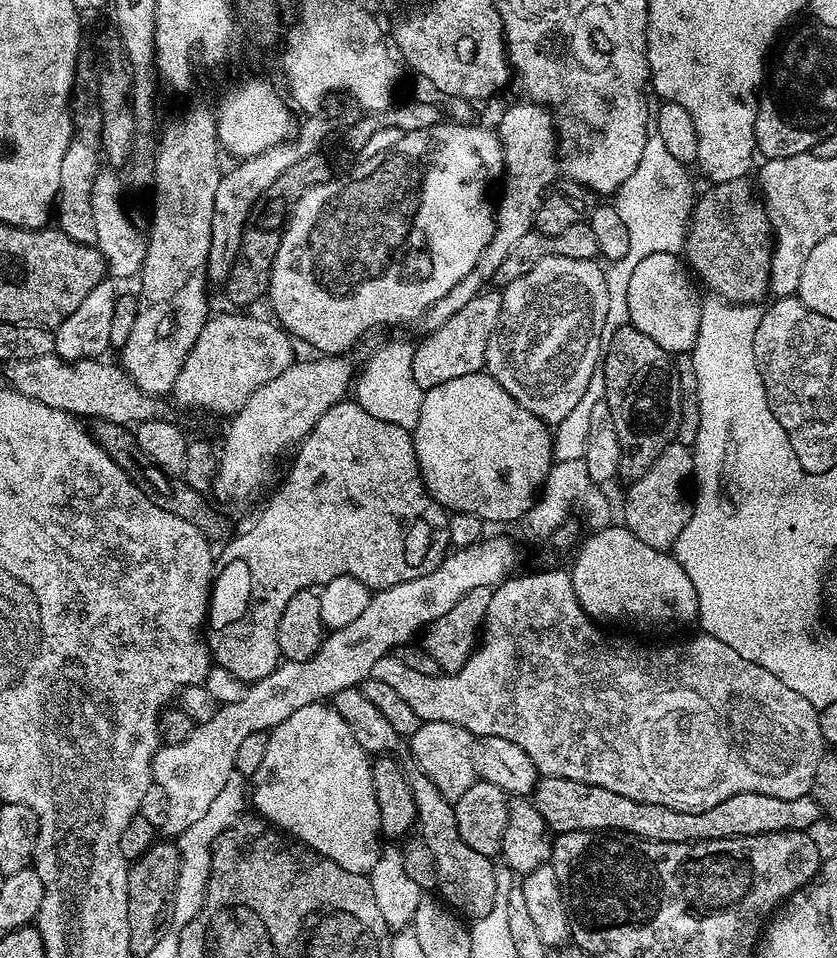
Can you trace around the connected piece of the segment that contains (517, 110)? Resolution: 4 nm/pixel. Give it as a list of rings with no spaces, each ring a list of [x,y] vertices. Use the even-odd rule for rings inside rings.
[[[519,102],[512,104],[500,116],[500,128],[498,135],[502,154],[504,155],[504,171],[502,173],[502,185],[504,193],[500,196],[500,204],[495,205],[496,229],[478,262],[450,294],[438,298],[434,306],[424,311],[422,317],[423,331],[425,333],[438,330],[449,318],[454,318],[470,298],[477,296],[485,287],[489,279],[495,277],[496,271],[506,262],[506,254],[514,250],[514,245],[526,234],[530,234],[536,227],[536,215],[542,206],[546,193],[553,187],[552,179],[558,176],[558,133],[554,127],[553,117],[549,109],[543,104],[531,102]],[[552,184],[552,185],[551,185]]]

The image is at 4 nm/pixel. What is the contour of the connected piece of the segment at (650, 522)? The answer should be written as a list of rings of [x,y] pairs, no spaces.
[[[673,442],[654,458],[654,466],[642,474],[642,478],[631,481],[627,485],[628,493],[624,496],[624,519],[622,524],[631,530],[635,537],[646,546],[654,546],[665,550],[671,549],[678,534],[692,517],[690,503],[690,481],[692,470],[693,449],[689,445]]]

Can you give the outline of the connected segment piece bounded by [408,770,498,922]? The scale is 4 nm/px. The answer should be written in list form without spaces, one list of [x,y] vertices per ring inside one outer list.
[[[416,770],[413,773],[408,776],[408,781],[416,807],[415,827],[418,829],[418,835],[426,842],[426,846],[430,846],[430,854],[434,854],[434,867],[438,869],[436,888],[439,895],[443,903],[461,917],[472,922],[481,920],[486,914],[490,914],[494,906],[497,865],[492,865],[493,857],[478,854],[473,847],[462,840],[458,832],[453,801],[447,800],[438,790],[438,786],[434,786],[430,778],[426,778],[424,772]]]

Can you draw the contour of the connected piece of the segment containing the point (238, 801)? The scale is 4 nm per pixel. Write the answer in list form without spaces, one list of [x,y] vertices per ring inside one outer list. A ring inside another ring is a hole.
[[[232,772],[226,778],[226,786],[218,790],[214,802],[206,809],[206,814],[194,822],[185,832],[179,833],[178,847],[180,849],[180,865],[178,866],[178,886],[174,886],[172,907],[170,909],[170,924],[176,930],[182,929],[202,910],[204,895],[208,889],[208,879],[212,869],[212,847],[216,840],[227,830],[246,808],[246,778],[241,772]],[[180,839],[180,840],[179,840]]]

